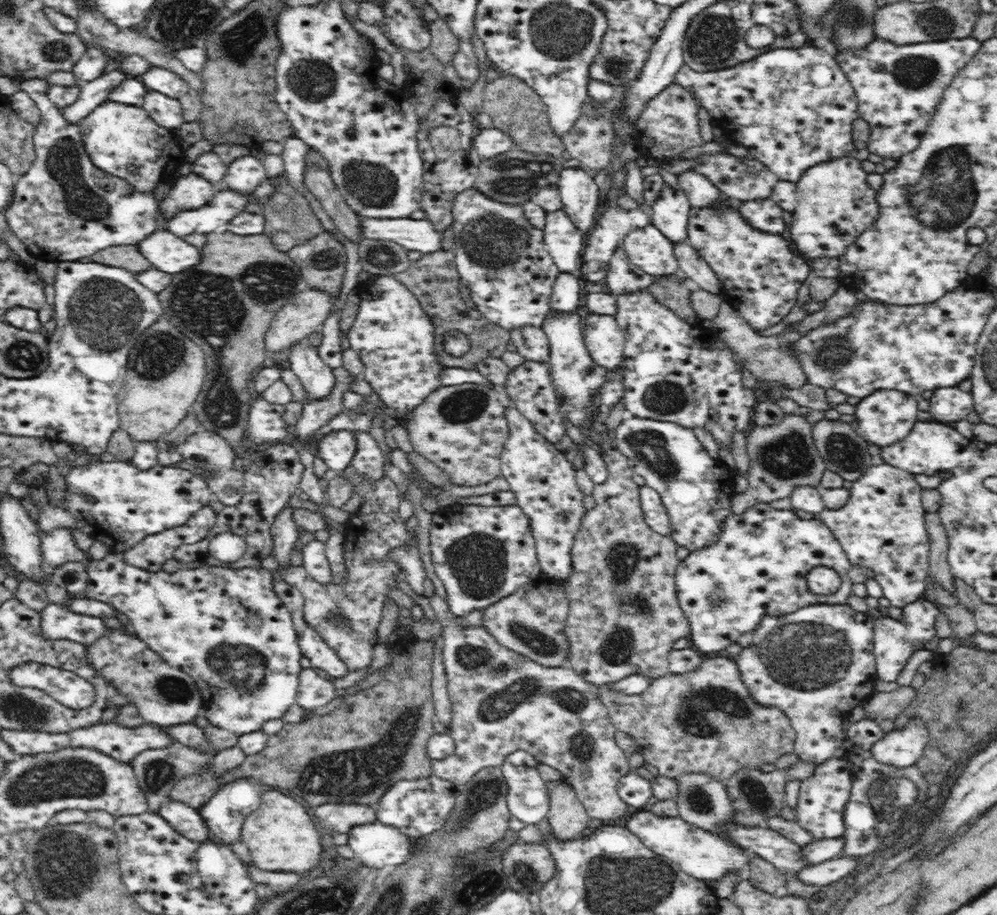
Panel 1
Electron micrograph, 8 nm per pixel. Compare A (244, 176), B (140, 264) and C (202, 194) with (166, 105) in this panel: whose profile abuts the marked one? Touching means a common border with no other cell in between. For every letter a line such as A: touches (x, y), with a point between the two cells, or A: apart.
A: apart
B: apart
C: apart

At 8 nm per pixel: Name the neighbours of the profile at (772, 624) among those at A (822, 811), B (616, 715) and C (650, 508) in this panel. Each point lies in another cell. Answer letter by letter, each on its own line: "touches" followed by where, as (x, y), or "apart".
A: touches (827, 760)
B: touches (767, 705)
C: apart

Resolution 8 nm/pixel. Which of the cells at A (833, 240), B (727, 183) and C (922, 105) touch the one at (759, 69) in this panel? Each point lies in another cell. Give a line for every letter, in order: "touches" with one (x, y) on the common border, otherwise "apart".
A: touches (823, 162)
B: touches (765, 166)
C: touches (849, 82)

